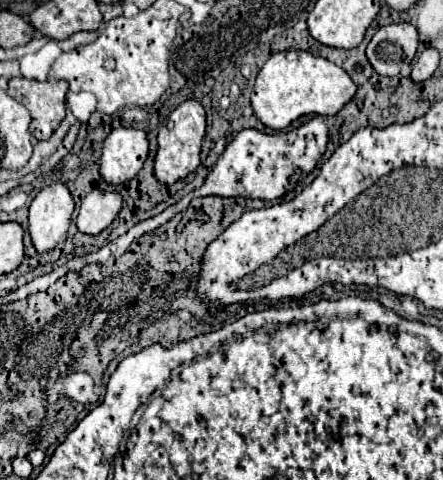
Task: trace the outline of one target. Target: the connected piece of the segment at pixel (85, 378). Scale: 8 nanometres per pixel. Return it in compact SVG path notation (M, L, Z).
M77 372L77 374L71 374L67 378L61 378L55 382L53 388L47 390L49 402L53 402L59 396L67 396L67 398L77 400L81 404L95 404L99 400L99 396L95 394L93 378L85 372Z

